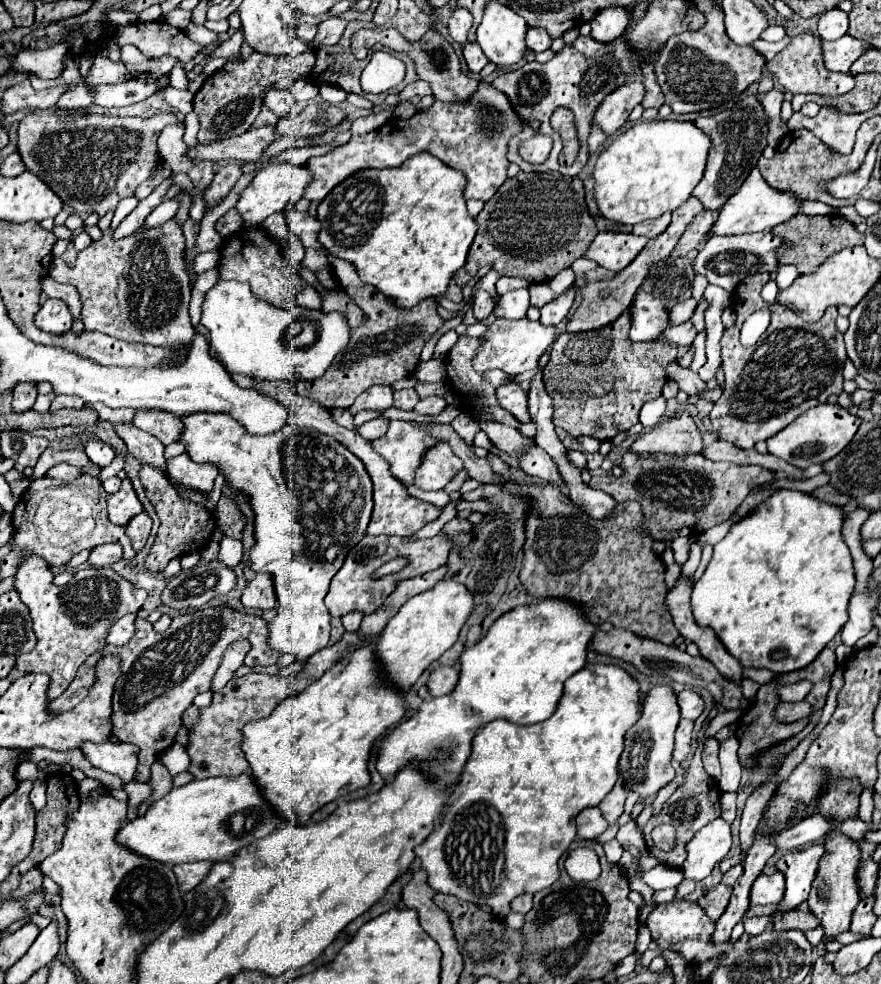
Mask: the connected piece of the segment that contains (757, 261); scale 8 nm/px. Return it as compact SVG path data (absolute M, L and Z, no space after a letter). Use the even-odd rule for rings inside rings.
M755 232L755 234L739 234L739 236L709 236L709 240L699 250L693 270L695 274L705 276L711 284L717 284L731 292L745 276L755 272L775 272L779 268L775 250L783 244L781 238L773 236L771 232Z

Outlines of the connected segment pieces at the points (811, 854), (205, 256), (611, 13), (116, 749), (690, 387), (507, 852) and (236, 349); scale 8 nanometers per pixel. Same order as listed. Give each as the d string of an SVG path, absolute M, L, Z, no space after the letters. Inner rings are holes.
M813 844L807 850L789 852L777 862L777 868L785 876L785 896L779 902L779 910L769 914L769 922L773 922L773 918L777 914L791 912L803 900L807 900L813 876L817 872L817 862L821 858L821 852L823 852L823 844Z
M217 250L197 254L197 256L195 256L195 262L193 262L195 274L203 274L203 272L211 270L213 266L217 266L217 260L219 260L219 252L217 252Z
M613 4L609 8L603 8L591 20L591 36L601 42L615 40L627 28L629 18L631 18L631 10L625 6Z
M105 742L105 744L83 744L81 750L95 768L117 774L125 784L135 780L139 762L137 746L123 742Z
M677 360L669 362L665 366L665 374L669 380L677 382L677 386L681 390L685 390L687 394L701 394L703 398L707 398L709 402L717 402L717 398L721 396L721 388L713 388L713 390L707 390L705 388L705 382L697 376L697 372L693 372L691 368L685 368L681 366Z
M587 664L581 672L577 672L573 678L569 678L565 682L565 692L563 692L563 698L559 700L559 706L557 706L557 712L547 718L545 722L537 722L537 724L529 724L529 726L519 726L519 724L513 724L505 718L499 718L499 720L493 720L489 722L487 726L483 726L475 738L473 738L473 748L471 748L471 756L461 772L461 780L457 784L457 792L453 792L451 800L449 800L449 806L447 806L447 814L443 818L443 824L437 824L433 836L429 836L429 840L425 840L425 844L419 844L415 848L415 854L417 858L421 860L421 868L427 870L429 874L429 886L437 892L443 892L443 894L453 894L453 896L459 896L461 900L467 900L467 902L473 902L473 904L487 904L493 908L493 914L495 916L507 916L509 914L509 902L519 896L519 894L535 894L547 886L551 886L553 882L557 882L559 878L559 858L569 850L569 844L573 842L575 838L575 816L583 810L583 808L589 808L589 806L599 806L599 802L613 790L617 778L619 778L619 770L617 770L617 762L619 762L619 756L623 752L623 740L625 740L625 734L627 730L641 718L641 712L643 712L643 698L641 698L641 684L631 676L627 674L621 666L615 666L615 664ZM501 852L503 856L503 864L495 864L495 856Z
M219 282L203 302L201 324L209 332L209 342L219 354L225 368L233 374L243 374L261 380L315 380L331 366L333 358L349 344L351 326L343 312L323 312L299 308L299 318L317 320L317 342L309 348L293 348L285 342L285 330L297 316L289 310L267 304L253 296L245 282Z

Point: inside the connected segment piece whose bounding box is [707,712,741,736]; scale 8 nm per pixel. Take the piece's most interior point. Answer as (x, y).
(722, 719)

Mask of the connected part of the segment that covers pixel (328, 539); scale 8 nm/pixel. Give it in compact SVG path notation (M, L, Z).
M193 414L193 416L185 416L183 418L183 424L185 424L185 430L181 434L181 442L187 444L187 452L189 456L195 460L195 462L213 462L215 466L219 466L225 474L225 478L231 482L231 486L235 490L241 490L245 494L249 494L253 500L253 510L255 510L255 546L251 548L251 568L255 572L269 572L273 576L273 582L275 582L275 590L277 590L277 602L279 602L279 608L277 608L277 616L267 624L269 626L269 634L267 634L267 644L269 648L277 650L279 654L295 654L297 660L305 660L309 658L311 654L319 652L321 648L325 648L329 644L329 632L331 632L331 626L329 626L329 612L327 612L327 606L325 606L325 596L327 596L327 590L329 590L329 582L331 578L339 572L345 556L349 554L349 550L365 536L367 532L367 526L369 526L369 520L371 520L371 512L373 512L373 488L371 488L371 478L367 474L367 468L365 464L353 454L349 452L343 444L339 444L335 438L331 436L325 436L325 434L319 434L317 430L305 430L305 428L293 428L293 424L287 424L283 430L275 432L275 434L267 434L267 436L251 436L251 434L245 434L245 430L239 426L237 420L233 420L229 414Z

